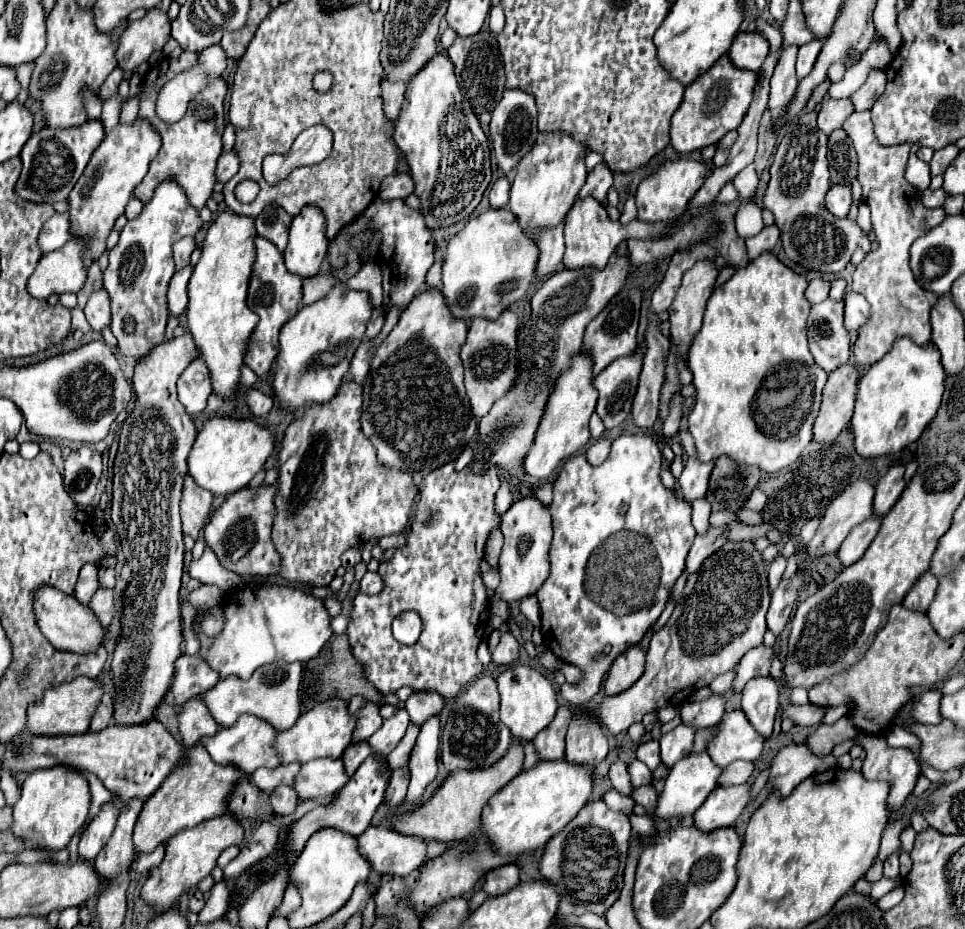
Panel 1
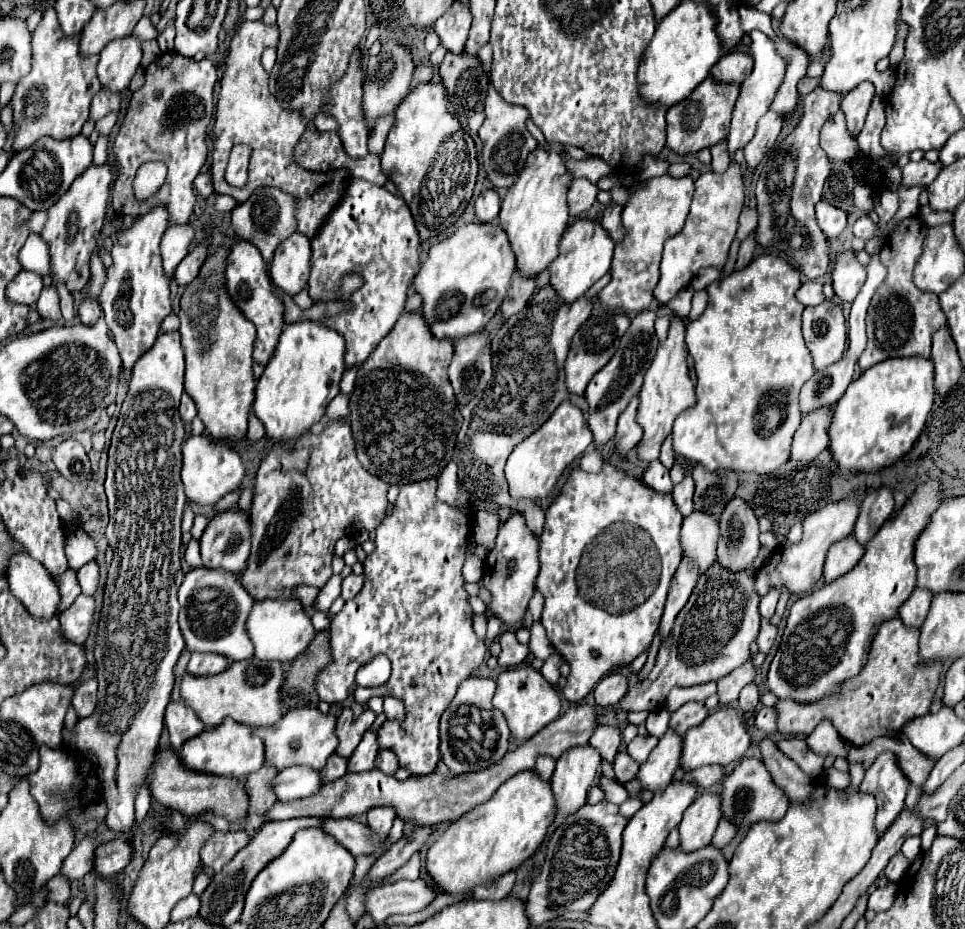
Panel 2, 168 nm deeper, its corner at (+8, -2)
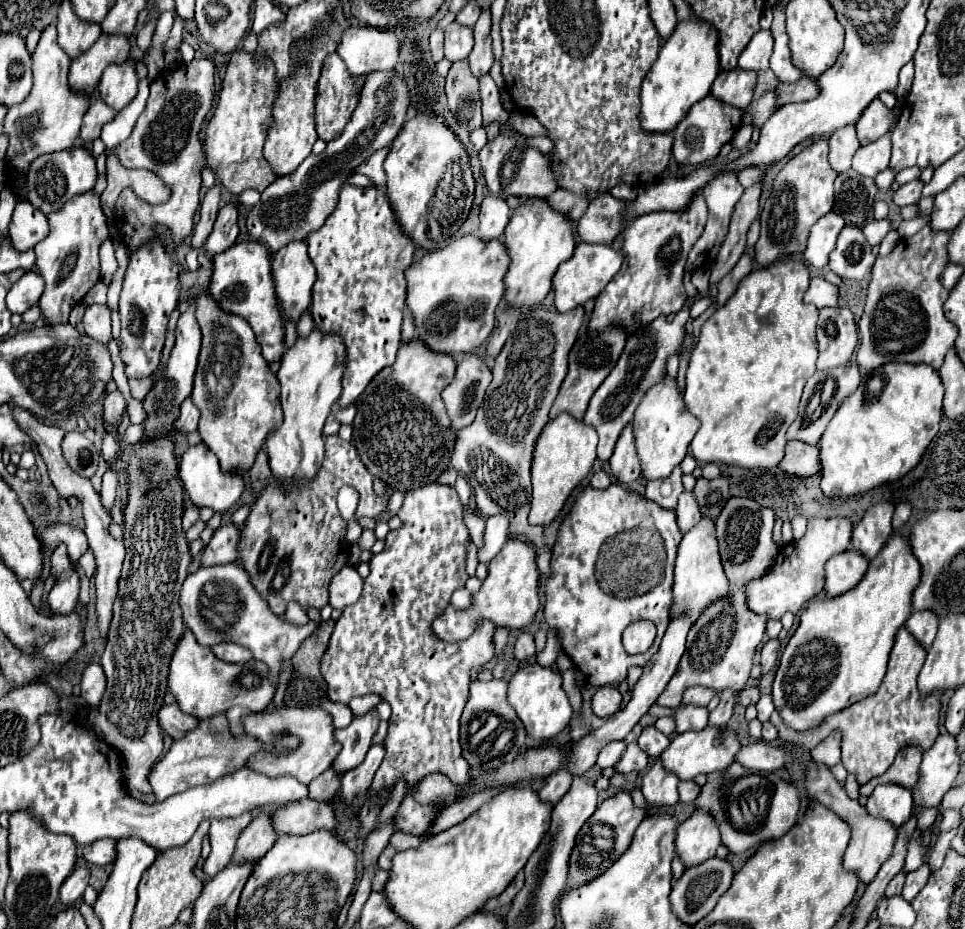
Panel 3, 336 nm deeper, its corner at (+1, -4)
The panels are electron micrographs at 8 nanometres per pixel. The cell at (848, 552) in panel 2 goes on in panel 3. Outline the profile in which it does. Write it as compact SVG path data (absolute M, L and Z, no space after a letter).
M845 550L843 554L829 558L825 564L827 598L841 596L843 592L855 588L861 582L867 566L869 566L869 560L855 550Z

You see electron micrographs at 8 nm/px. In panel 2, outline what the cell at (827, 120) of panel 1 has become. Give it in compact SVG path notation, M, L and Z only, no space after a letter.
M842 112L834 114L834 118L828 118L826 126L822 126L820 146L830 158L836 160L850 160L856 154L858 146L846 130L846 120Z

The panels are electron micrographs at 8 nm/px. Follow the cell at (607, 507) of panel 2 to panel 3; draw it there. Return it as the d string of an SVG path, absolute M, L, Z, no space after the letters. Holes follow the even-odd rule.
M613 484L607 490L587 486L575 500L575 506L559 528L553 548L551 576L545 586L543 612L549 628L557 630L563 650L591 686L617 686L627 678L629 666L645 666L657 652L669 624L669 606L673 602L673 564L679 542L681 530L677 526L675 510L665 510L637 492L621 488L619 484ZM637 620L653 620L657 626L657 638L647 652L629 654L623 648L621 632L625 626Z

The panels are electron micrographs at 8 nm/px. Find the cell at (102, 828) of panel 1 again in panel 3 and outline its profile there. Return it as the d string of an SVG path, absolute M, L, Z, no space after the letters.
M75 868L71 872L71 876L61 886L61 896L59 896L61 904L71 906L77 900L81 900L87 884L89 884L89 870L87 868Z

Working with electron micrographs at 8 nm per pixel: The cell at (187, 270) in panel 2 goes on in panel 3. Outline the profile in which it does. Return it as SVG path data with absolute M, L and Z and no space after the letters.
M227 202L221 210L219 216L215 220L213 232L205 242L205 250L209 256L215 256L227 248L231 248L239 236L239 222L237 222L237 204L235 202Z

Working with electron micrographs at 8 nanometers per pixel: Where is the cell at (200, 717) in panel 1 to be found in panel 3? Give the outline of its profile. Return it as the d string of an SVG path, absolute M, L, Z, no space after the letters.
M177 704L163 706L157 716L159 716L159 726L161 726L161 730L167 732L173 740L179 740L187 730L195 728L197 722L199 722L195 716L185 714Z

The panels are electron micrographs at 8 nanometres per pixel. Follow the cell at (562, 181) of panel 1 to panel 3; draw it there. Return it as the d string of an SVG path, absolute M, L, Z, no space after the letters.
M529 200L513 210L513 216L505 228L503 244L511 258L509 270L505 274L505 304L519 310L537 308L551 290L551 278L557 266L573 256L573 224L569 224L569 220L565 220L565 216L559 212L553 212L545 200Z

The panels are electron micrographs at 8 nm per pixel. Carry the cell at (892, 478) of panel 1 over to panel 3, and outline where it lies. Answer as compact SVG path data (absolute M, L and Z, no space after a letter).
M889 502L875 504L867 510L865 518L853 528L853 538L851 538L851 548L867 556L867 560L873 560L877 552L885 546L889 540L889 534L893 532L891 528L891 518L893 518L895 506Z

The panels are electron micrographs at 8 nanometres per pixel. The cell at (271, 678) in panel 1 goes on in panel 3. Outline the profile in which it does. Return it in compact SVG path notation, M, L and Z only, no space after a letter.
M185 628L181 642L177 642L177 648L171 656L167 688L177 698L179 708L199 720L221 714L231 706L245 706L251 712L263 712L275 694L275 688L269 680L269 668L263 662L251 660L245 664L229 664L217 660L211 648L197 644L197 638L193 638L189 628Z

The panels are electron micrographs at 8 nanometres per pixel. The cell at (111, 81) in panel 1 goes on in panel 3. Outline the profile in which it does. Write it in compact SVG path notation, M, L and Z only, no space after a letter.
M93 98L89 104L89 110L83 116L83 126L81 126L81 140L83 142L93 142L95 138L99 138L103 124L107 124L109 120L113 120L117 112L111 110L101 98Z

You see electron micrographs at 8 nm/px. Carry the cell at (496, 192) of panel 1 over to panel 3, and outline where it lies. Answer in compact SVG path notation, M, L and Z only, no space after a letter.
M487 194L483 198L481 214L479 214L479 220L481 220L481 224L479 224L479 238L483 242L501 238L509 218L511 218L511 208L507 206L505 198Z

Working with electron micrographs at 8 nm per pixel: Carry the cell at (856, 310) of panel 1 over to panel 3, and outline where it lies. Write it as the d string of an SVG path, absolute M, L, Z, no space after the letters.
M845 226L839 234L835 250L831 252L829 270L839 274L843 280L861 282L871 274L873 262L875 254L863 236L863 230L857 226Z

